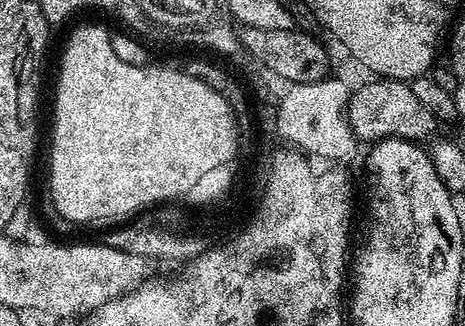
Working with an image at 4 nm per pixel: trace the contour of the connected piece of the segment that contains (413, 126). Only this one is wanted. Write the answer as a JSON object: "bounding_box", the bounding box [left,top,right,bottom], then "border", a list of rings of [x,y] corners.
{"bounding_box":[346,77,438,144],"border":[[[382,77],[372,81],[376,82],[368,82],[357,90],[353,89],[351,98],[348,99],[346,113],[349,126],[361,143],[375,144],[382,138],[407,138],[410,142],[419,143],[424,140],[420,138],[433,137],[431,134],[438,129],[437,120],[430,112],[426,112],[408,82]]]}

